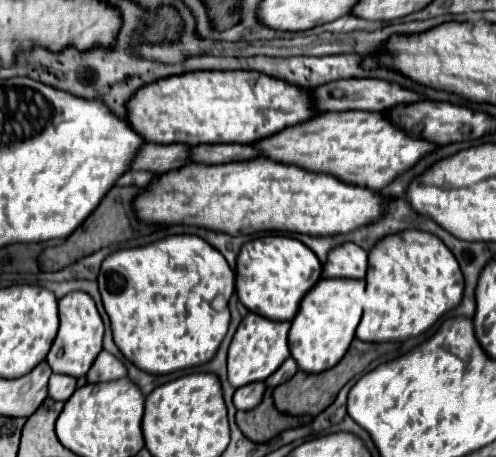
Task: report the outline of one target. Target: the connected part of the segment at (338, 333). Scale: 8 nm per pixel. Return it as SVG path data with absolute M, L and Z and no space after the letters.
M321 278L315 288L301 300L299 312L291 322L289 330L289 350L299 362L303 372L323 372L333 368L347 352L351 340L355 338L355 328L359 326L363 314L363 280L327 280Z

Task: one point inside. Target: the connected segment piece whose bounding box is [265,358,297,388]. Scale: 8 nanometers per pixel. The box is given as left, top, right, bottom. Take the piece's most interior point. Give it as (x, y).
(287, 370)

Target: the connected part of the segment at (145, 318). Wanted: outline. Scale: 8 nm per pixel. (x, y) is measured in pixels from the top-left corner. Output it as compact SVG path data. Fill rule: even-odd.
M193 234L167 236L139 248L109 254L97 276L101 300L109 314L113 340L123 356L149 374L207 364L229 328L229 308L213 308L217 296L229 302L235 276L211 244Z

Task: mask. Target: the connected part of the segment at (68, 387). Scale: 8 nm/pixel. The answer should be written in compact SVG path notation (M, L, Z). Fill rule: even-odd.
M51 374L49 378L49 396L53 400L69 400L71 394L77 388L77 380L73 376L65 376L65 374Z

